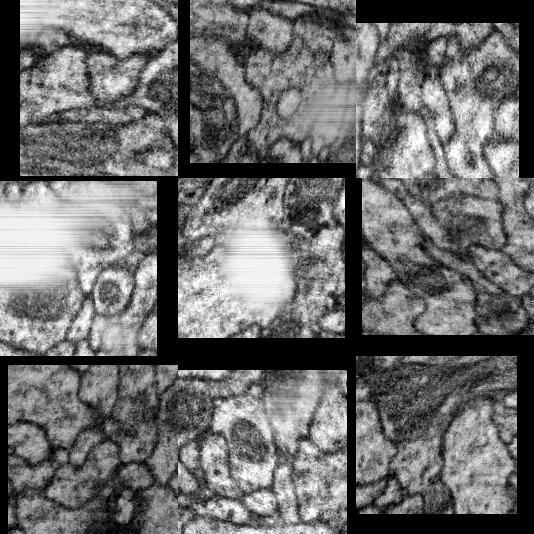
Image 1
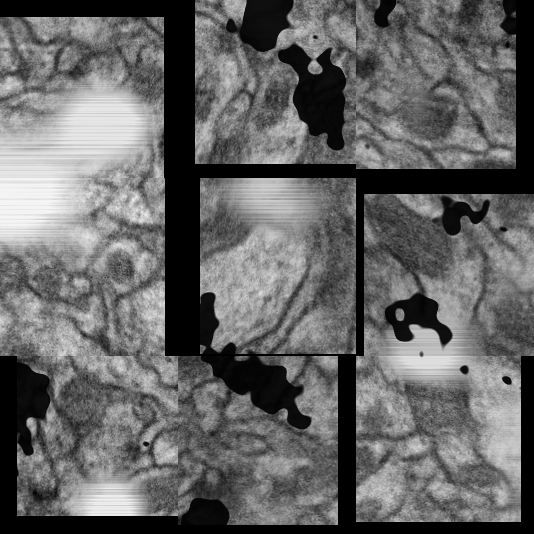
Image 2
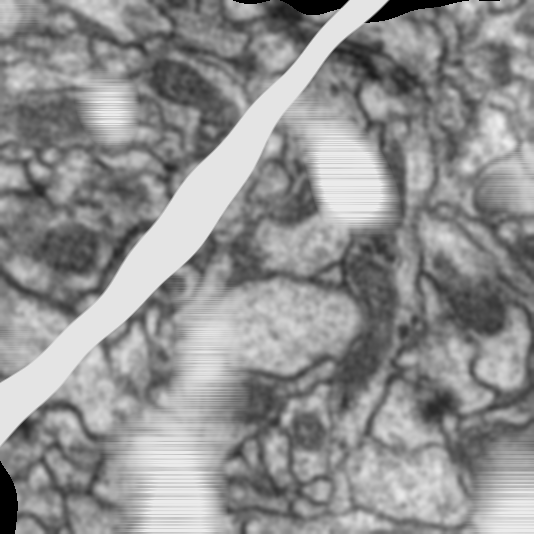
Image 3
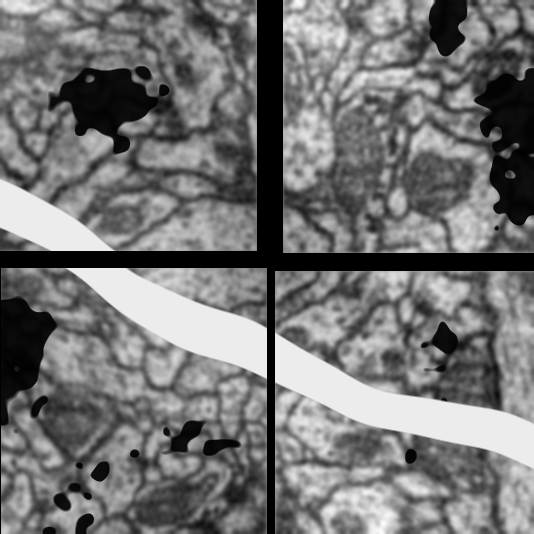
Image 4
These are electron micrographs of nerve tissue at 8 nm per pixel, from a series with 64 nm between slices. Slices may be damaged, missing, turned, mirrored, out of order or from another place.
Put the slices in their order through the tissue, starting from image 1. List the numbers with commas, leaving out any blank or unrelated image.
1, 3, 2, 4

